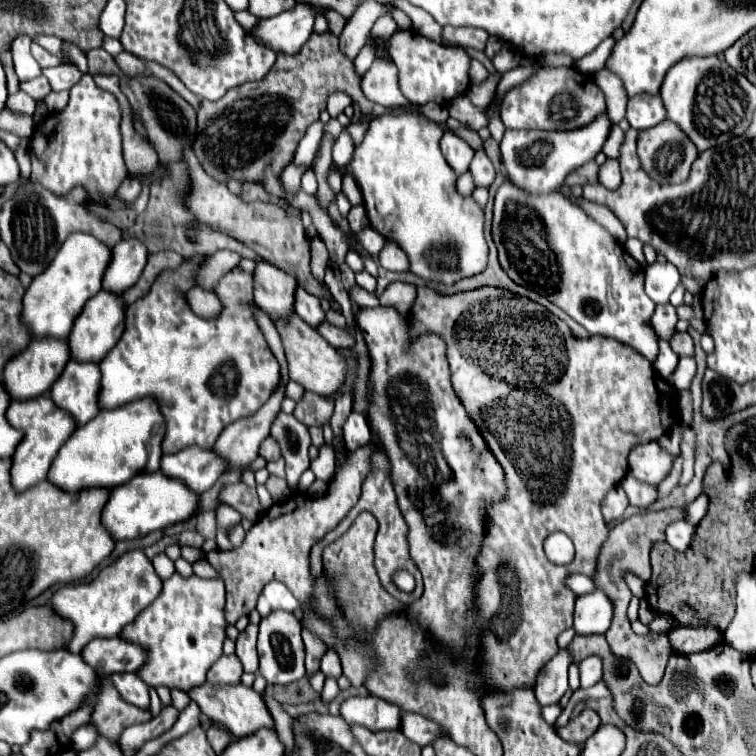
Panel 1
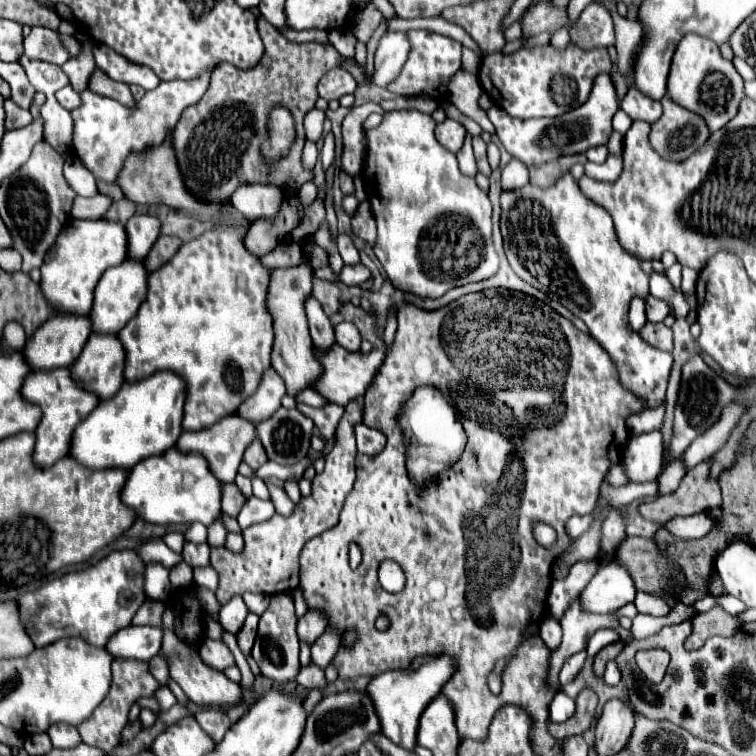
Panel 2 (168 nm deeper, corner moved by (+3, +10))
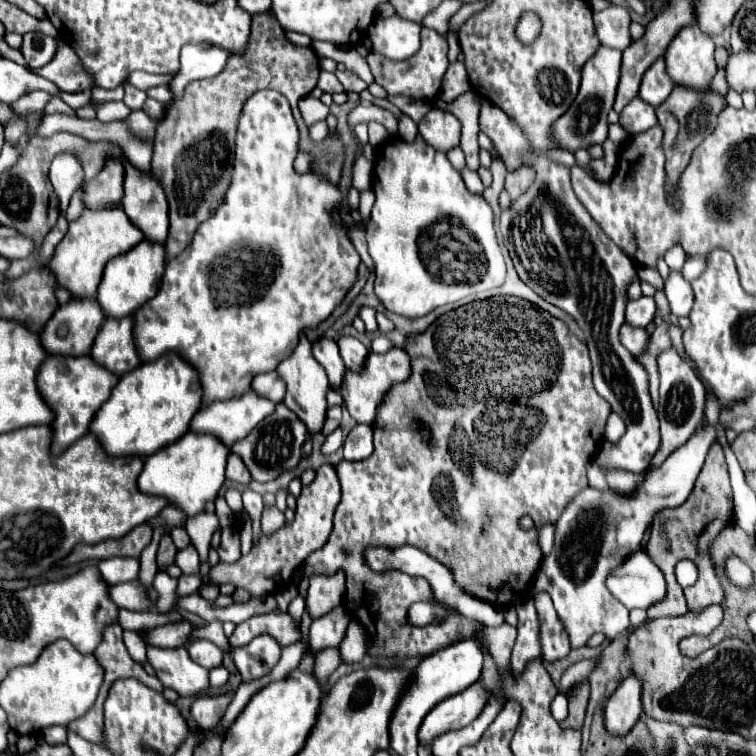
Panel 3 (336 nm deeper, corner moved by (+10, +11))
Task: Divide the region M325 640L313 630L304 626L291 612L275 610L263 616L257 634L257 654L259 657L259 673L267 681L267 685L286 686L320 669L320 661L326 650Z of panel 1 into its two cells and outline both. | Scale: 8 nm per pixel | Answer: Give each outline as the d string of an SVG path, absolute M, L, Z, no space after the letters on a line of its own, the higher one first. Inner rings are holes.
M275 610L263 616L257 634L257 654L259 657L259 673L267 681L267 685L286 686L307 677L305 672L305 646L301 630L304 622L300 622L291 612Z
M302 627L301 635L306 651L305 672L307 677L310 677L311 673L319 671L321 658L329 647L322 637L308 627Z

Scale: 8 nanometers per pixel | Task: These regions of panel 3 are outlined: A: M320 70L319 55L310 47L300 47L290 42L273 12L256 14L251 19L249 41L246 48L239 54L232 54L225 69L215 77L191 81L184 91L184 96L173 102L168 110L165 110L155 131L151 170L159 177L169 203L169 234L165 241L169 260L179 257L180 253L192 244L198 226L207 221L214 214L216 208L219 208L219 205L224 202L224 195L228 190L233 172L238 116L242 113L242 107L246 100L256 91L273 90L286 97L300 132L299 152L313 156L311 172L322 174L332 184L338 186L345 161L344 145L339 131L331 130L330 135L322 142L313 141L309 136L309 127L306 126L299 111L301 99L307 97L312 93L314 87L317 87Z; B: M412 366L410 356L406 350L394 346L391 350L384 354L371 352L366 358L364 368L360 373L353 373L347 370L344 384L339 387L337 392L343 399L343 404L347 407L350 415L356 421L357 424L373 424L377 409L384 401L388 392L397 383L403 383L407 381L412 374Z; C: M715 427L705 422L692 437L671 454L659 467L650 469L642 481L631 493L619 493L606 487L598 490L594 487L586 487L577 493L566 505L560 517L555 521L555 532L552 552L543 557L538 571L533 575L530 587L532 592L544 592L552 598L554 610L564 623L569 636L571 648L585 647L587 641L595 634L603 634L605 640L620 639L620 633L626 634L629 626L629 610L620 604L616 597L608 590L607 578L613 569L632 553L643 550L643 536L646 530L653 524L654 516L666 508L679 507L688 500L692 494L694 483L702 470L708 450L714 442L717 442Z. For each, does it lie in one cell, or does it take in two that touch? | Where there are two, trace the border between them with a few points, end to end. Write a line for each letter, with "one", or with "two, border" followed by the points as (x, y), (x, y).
A: one
B: one
C: one

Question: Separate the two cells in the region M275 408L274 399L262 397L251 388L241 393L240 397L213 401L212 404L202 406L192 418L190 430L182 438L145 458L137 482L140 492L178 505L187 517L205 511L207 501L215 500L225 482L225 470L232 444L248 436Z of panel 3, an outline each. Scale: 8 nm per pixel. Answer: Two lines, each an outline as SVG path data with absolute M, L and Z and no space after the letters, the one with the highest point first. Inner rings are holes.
M250 388L249 391L241 393L240 397L225 401L213 401L212 404L202 406L196 416L192 418L190 430L198 433L211 433L228 448L232 448L235 441L248 436L260 421L273 413L275 408L276 401L274 399L262 397Z
M187 431L182 438L145 458L144 467L138 476L140 492L167 500L178 505L187 517L205 511L207 501L215 500L225 482L227 460L231 454L220 439L211 433Z

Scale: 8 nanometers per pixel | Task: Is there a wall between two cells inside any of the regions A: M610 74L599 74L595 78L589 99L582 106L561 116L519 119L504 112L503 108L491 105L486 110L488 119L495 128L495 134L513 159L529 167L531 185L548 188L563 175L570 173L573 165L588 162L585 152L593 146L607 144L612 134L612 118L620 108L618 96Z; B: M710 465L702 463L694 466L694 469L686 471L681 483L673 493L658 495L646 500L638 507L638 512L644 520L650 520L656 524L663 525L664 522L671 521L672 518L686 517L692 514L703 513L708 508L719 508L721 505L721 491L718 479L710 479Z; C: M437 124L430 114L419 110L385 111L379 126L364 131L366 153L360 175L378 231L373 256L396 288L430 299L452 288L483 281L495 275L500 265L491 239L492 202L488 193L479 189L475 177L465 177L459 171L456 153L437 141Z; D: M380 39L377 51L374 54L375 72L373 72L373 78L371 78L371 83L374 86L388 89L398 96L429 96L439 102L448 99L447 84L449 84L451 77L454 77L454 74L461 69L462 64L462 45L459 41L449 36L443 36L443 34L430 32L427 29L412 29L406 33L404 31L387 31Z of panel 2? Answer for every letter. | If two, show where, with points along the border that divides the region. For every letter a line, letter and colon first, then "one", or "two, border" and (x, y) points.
A: two, border (583, 153), (561, 155), (538, 166), (529, 167)
B: one
C: one
D: two, border (406, 33), (409, 43), (407, 58), (397, 77), (388, 88)

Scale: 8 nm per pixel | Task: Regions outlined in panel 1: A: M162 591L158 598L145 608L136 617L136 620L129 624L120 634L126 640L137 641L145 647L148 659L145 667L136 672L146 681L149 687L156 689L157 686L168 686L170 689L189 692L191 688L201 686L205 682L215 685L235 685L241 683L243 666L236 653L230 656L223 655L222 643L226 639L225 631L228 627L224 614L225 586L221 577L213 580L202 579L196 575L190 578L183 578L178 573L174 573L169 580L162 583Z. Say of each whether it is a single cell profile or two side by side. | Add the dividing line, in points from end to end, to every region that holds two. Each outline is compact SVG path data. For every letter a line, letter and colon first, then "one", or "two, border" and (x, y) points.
A: two, border (223, 655), (220, 655), (209, 666), (206, 672), (207, 681)

